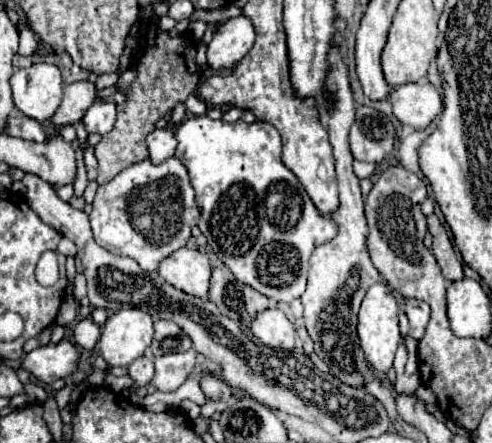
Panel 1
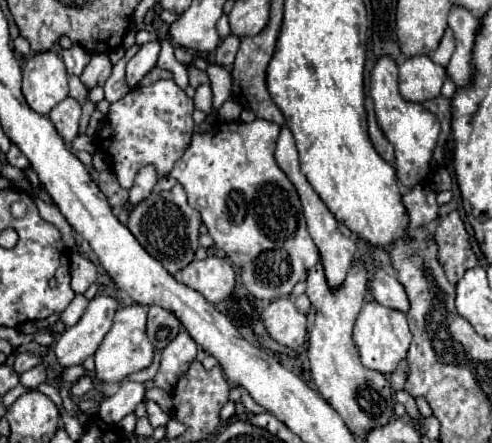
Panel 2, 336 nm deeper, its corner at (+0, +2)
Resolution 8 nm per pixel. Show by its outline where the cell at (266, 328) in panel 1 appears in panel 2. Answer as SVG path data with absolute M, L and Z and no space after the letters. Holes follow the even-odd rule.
M275 299L263 313L267 333L281 345L301 349L307 337L307 317L297 311L291 299Z

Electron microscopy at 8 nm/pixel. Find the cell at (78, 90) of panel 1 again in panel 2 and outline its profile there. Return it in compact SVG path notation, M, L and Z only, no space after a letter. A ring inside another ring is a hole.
M95 53L89 61L89 65L85 67L85 71L81 73L81 81L85 83L87 89L93 89L97 85L105 85L105 81L111 77L111 69L113 69L113 63L111 63L109 55Z

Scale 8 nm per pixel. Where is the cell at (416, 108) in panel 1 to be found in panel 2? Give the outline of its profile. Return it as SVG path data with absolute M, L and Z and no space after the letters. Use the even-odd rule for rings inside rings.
M415 55L399 65L399 91L407 101L421 103L441 93L445 67L433 63L427 55Z

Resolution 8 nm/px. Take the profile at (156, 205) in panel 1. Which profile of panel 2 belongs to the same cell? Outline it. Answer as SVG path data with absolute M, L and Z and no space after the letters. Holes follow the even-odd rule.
M171 175L159 179L149 199L139 203L137 207L125 205L125 209L129 211L129 231L145 247L145 251L155 257L171 275L179 273L193 261L199 247L201 215L187 203L185 189L177 179L173 179Z

